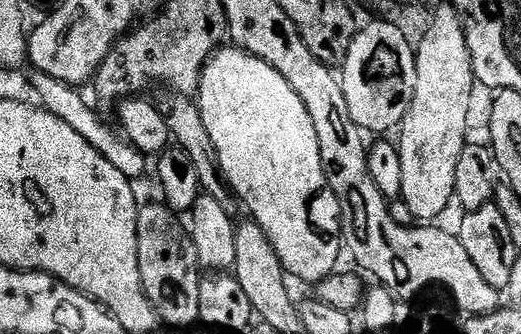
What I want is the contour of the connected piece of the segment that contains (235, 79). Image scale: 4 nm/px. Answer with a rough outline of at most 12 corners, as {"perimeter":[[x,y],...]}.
{"perimeter":[[218,48],[195,100],[290,278],[338,268],[339,199],[275,67]]}

